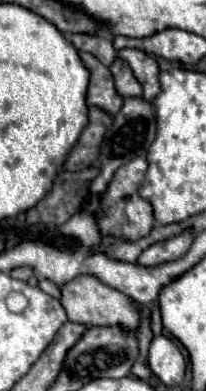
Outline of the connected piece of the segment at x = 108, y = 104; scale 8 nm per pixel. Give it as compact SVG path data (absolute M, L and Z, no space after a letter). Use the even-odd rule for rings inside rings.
M79 53L85 67L91 71L89 91L87 91L87 105L97 105L99 109L107 111L109 115L117 115L119 107L123 105L123 97L115 91L115 83L111 79L111 71L107 65L99 63L91 53Z

